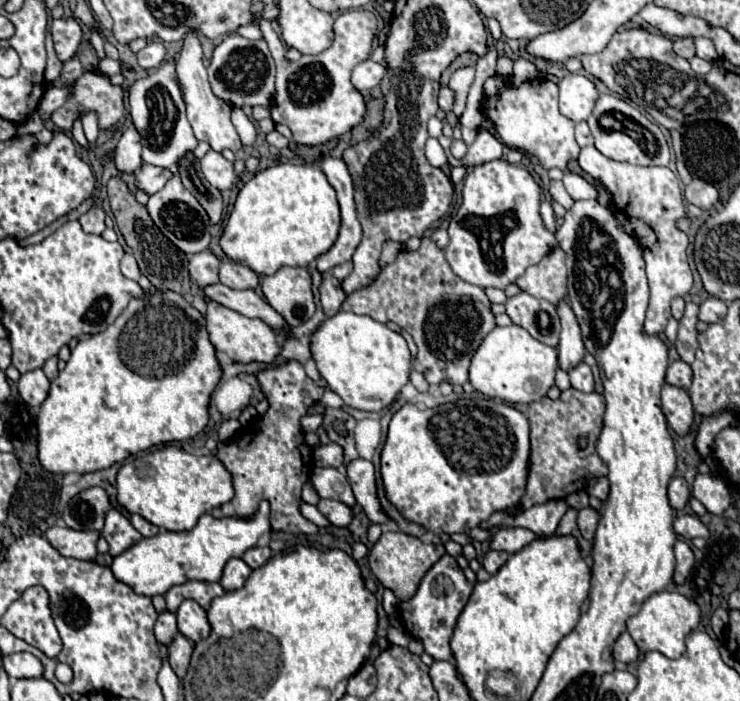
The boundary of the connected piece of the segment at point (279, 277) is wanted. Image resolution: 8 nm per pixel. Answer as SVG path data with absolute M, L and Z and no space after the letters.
M281 267L275 275L263 277L265 299L279 311L291 327L305 323L315 313L313 283L305 267Z

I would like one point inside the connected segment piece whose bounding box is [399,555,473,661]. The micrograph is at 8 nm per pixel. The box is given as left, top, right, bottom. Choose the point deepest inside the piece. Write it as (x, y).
(431, 615)

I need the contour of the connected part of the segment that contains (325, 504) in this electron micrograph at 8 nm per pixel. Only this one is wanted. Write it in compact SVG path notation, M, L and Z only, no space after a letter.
M319 499L317 509L335 527L347 527L349 521L351 521L351 517L353 517L353 511L345 503L339 503L339 501L333 501L333 499Z

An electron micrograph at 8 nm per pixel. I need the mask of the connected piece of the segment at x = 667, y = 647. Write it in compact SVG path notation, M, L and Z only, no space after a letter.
M659 591L651 595L641 611L627 621L627 633L635 639L641 651L659 651L671 659L685 653L685 637L701 623L701 609L695 601L677 591Z

